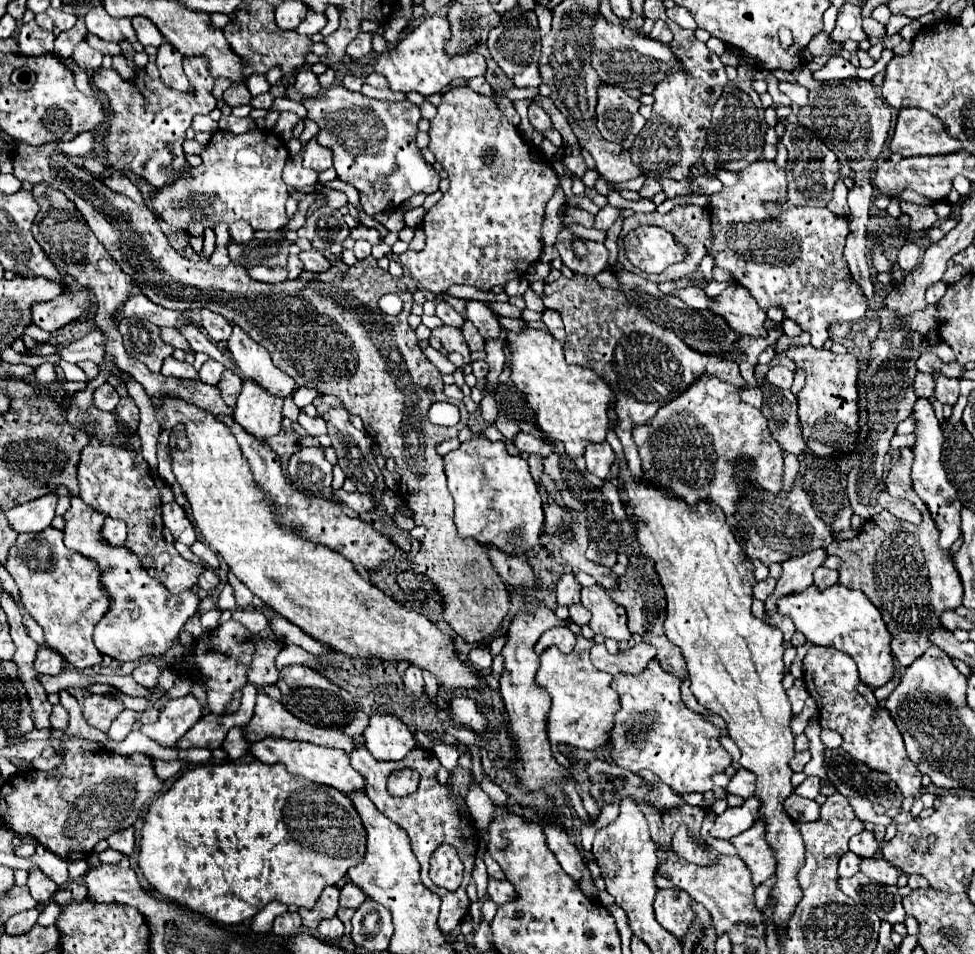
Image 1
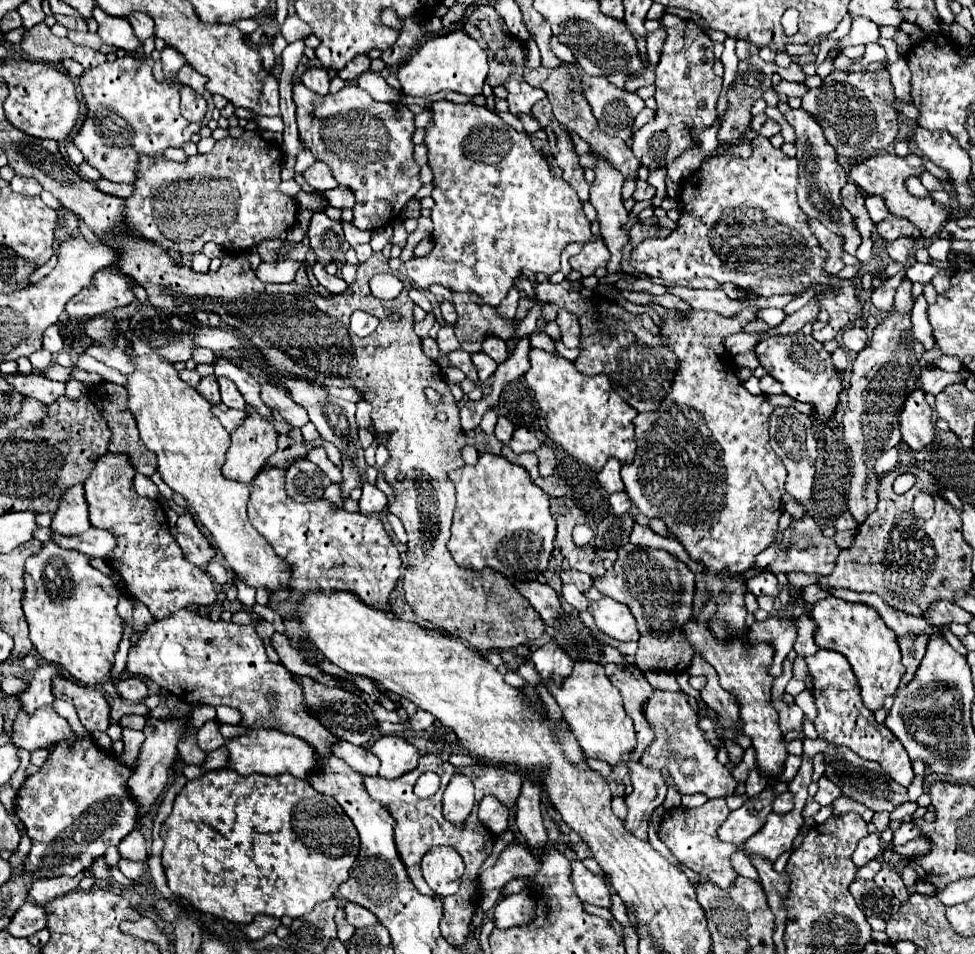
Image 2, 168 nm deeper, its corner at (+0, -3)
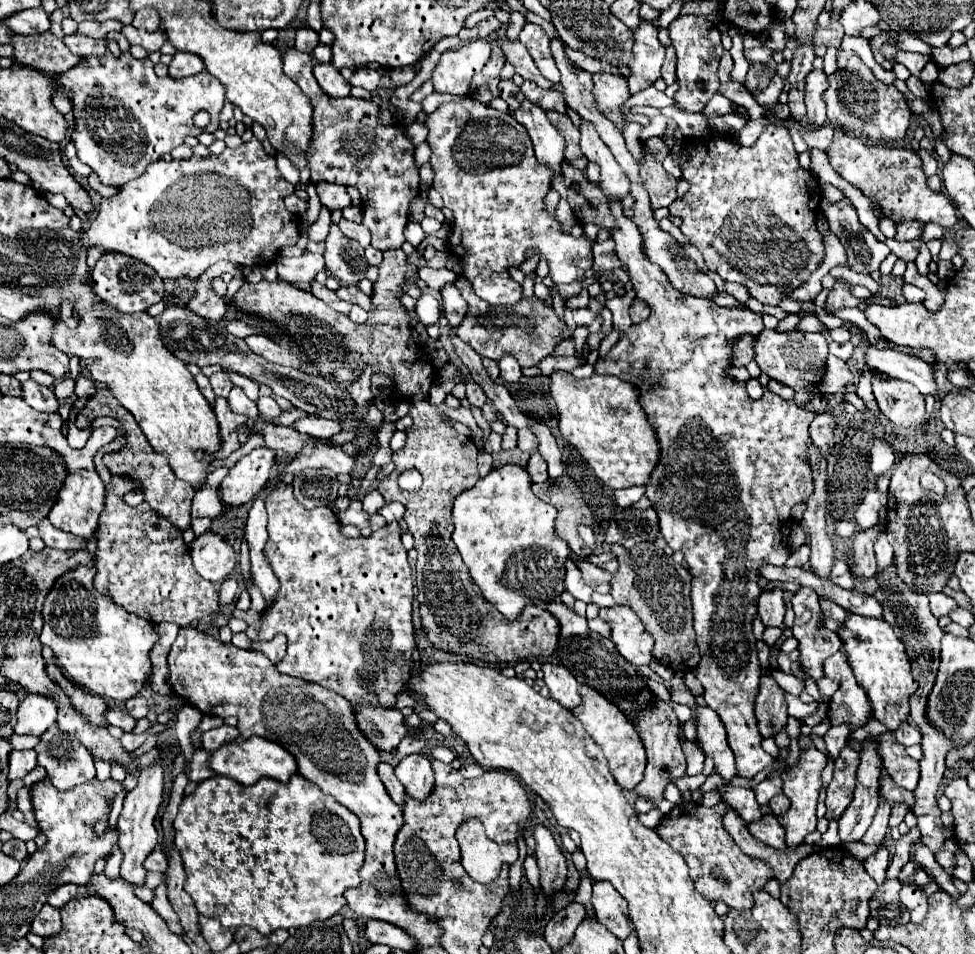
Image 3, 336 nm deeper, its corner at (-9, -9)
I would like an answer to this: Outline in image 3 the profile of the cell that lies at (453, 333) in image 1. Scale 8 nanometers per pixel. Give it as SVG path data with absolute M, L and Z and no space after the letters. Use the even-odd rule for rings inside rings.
M468 381L466 383L466 399L470 401L470 405L474 407L482 407L486 403L486 395L482 391L480 385L476 385L474 381Z

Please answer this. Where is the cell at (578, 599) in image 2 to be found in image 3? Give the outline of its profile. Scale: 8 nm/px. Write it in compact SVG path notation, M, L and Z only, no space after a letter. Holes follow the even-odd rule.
M572 559L566 561L566 577L564 577L564 583L566 583L566 591L570 591L576 599L580 599L584 603L590 603L592 589L584 583L582 573L580 573L580 569L576 567L576 563Z

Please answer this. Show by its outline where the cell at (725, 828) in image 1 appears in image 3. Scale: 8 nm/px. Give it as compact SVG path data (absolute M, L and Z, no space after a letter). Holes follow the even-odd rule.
M764 815L760 821L750 823L750 833L762 841L768 847L774 849L786 849L786 841L784 841L784 829L782 825L778 825L778 819L774 815Z

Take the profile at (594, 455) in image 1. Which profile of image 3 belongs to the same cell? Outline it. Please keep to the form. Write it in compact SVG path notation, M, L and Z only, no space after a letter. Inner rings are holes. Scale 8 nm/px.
M630 487L630 489L622 489L622 491L616 491L614 497L616 497L616 503L620 507L630 507L634 505L636 501L640 501L640 497L644 495L644 487Z

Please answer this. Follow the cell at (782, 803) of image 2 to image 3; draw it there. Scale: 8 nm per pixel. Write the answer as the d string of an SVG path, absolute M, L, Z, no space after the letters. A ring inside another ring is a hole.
M778 795L778 797L774 797L774 801L768 803L768 807L770 807L770 811L772 811L774 815L782 815L782 813L790 807L790 801L788 801L786 795Z

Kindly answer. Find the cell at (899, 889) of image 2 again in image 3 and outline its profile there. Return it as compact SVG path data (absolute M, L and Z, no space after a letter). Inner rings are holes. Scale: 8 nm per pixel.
M904 885L900 891L900 901L908 907L912 923L922 923L928 913L928 895L914 885Z

